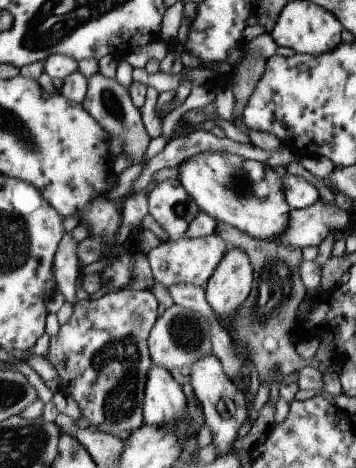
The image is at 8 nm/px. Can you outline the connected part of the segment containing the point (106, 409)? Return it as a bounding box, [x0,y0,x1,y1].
[42,289,158,436]

